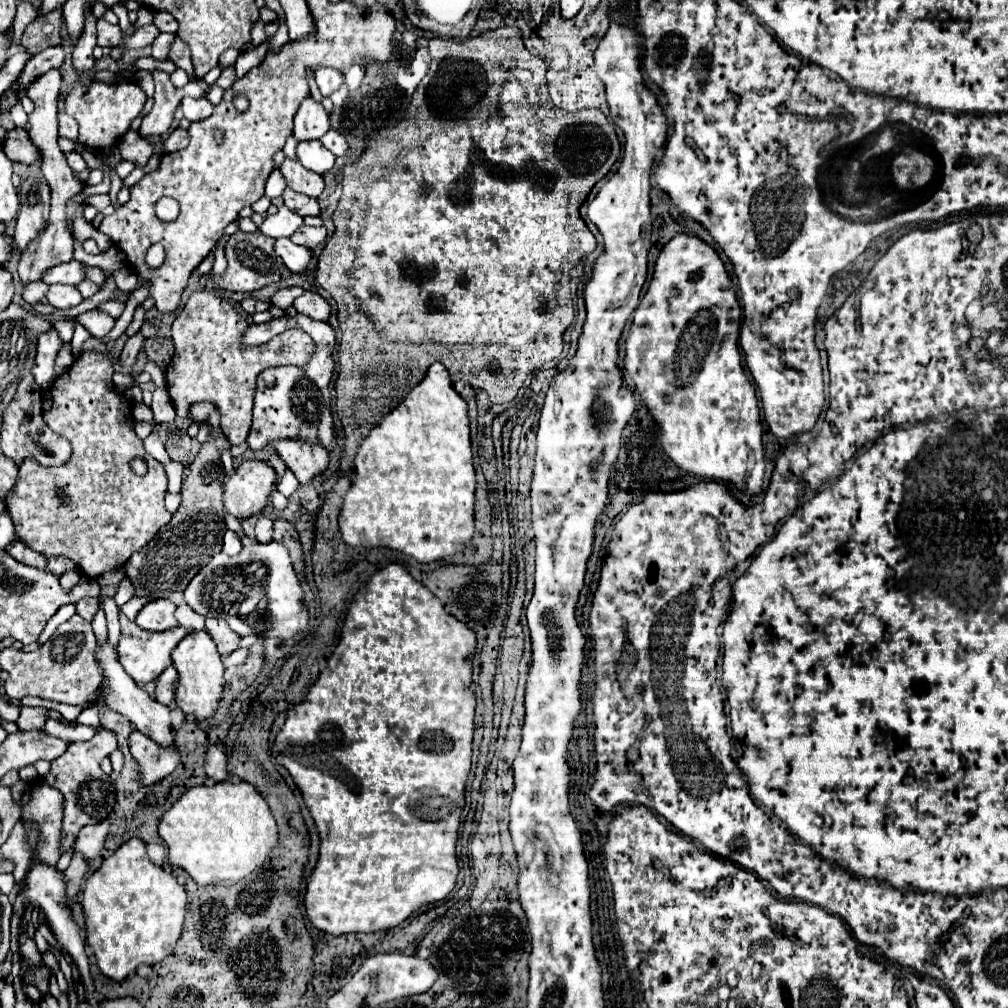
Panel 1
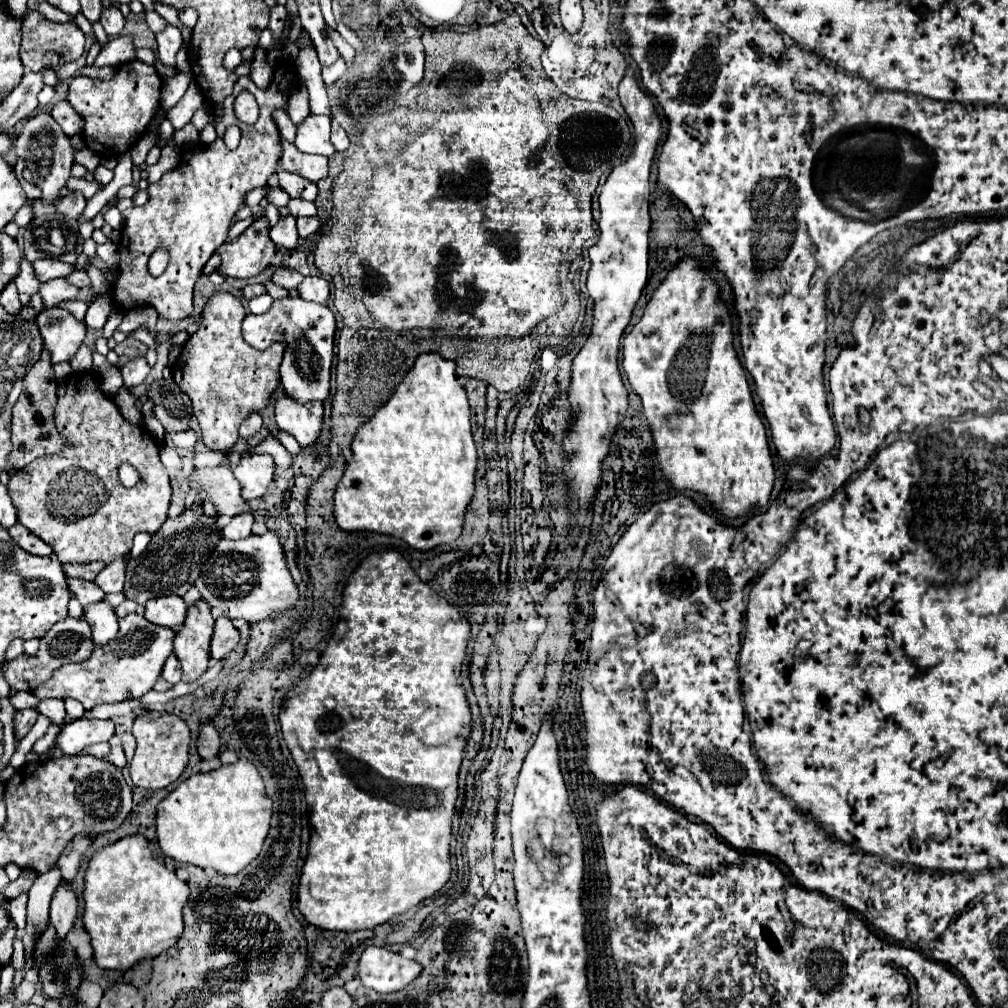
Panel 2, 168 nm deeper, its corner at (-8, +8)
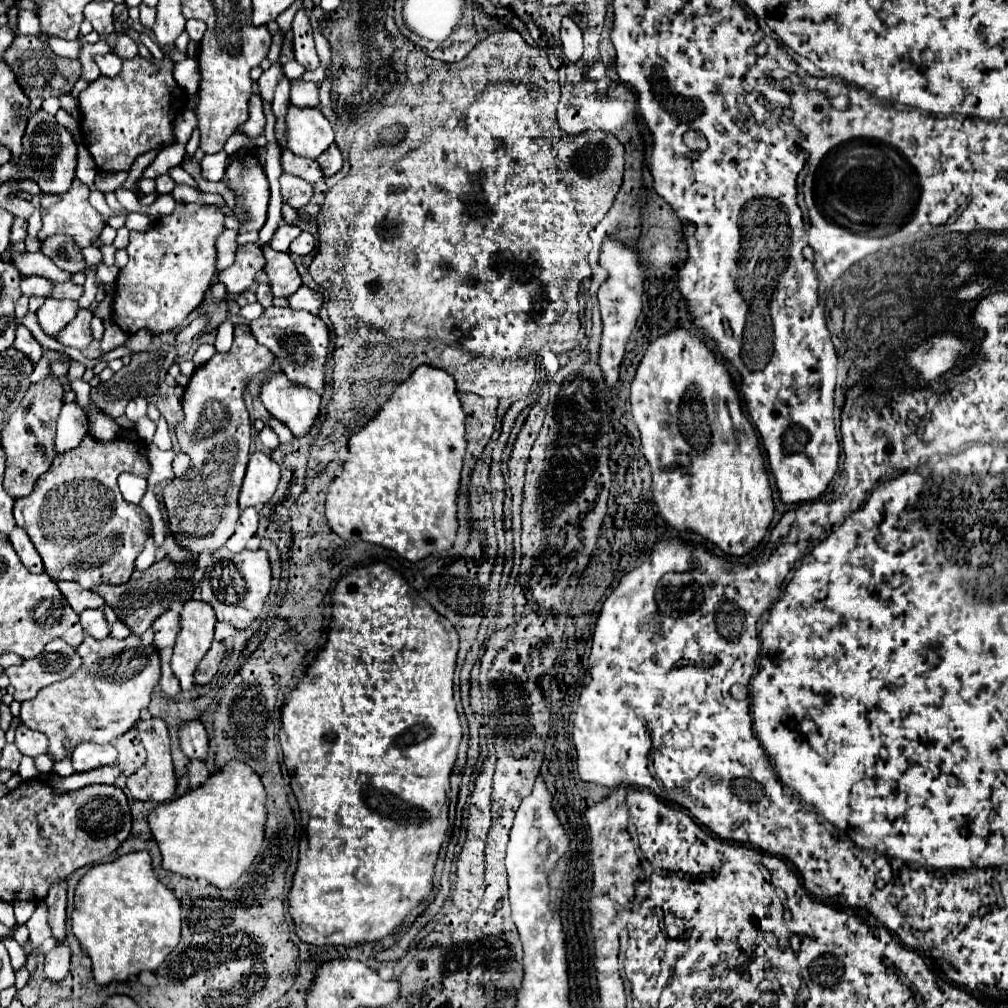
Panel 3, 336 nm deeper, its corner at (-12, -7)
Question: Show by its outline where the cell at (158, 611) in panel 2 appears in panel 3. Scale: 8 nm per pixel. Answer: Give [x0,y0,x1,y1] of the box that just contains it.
[152,611,180,649]

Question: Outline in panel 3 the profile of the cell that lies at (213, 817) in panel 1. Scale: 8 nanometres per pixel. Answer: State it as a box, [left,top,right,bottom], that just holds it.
[148,759,266,889]

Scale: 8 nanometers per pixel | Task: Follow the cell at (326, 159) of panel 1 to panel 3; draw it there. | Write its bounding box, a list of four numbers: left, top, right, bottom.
[286,105,334,159]

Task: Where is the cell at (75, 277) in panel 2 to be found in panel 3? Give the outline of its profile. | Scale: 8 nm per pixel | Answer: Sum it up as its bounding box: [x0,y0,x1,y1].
[52,281,82,299]

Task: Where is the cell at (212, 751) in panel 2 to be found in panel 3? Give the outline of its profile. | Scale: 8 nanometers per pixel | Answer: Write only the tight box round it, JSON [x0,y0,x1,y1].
[180,721,208,759]

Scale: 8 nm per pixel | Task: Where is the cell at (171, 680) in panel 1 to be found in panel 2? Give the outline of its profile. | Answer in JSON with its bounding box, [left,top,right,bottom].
[162,656,182,684]

